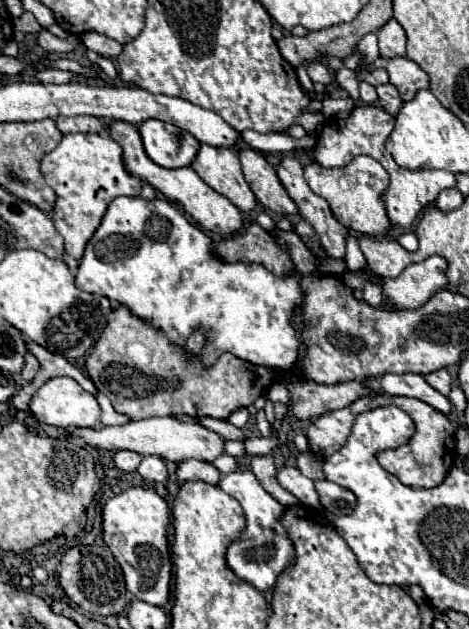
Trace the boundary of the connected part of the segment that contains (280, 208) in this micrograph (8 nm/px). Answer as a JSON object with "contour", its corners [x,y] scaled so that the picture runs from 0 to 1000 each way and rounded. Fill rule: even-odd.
{"contour":[[[516,237],[512,259],[516,259],[516,272],[520,272],[520,281],[533,294],[533,300],[542,304],[546,316],[563,329],[571,329],[597,342],[635,339],[631,323],[618,316],[614,304],[606,300],[606,294],[597,291],[593,278],[588,278],[588,269],[554,243],[546,243],[537,237]]]}

